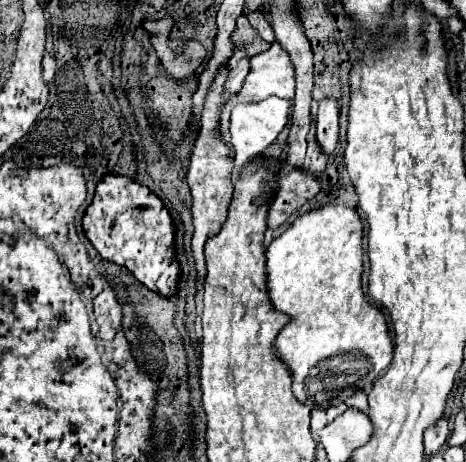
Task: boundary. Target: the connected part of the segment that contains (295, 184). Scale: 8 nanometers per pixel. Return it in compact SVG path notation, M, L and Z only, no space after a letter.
M294 168L290 174L280 178L280 188L268 212L268 228L276 230L284 224L298 208L302 208L308 200L312 200L320 192L320 178Z

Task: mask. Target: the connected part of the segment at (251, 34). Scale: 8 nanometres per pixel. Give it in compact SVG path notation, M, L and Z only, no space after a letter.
M242 16L242 18L238 20L236 30L234 30L234 34L232 34L232 42L234 42L236 46L244 42L244 44L246 44L246 50L250 50L248 56L252 56L254 50L264 50L264 48L268 48L268 42L264 42L264 40L260 38L260 34L250 26L250 22L248 22L246 16Z

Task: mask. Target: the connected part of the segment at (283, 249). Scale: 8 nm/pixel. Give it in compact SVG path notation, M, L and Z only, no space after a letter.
M330 204L330 206L322 206L322 208L316 208L316 210L310 210L302 216L298 216L294 220L294 224L276 240L272 240L272 244L268 246L266 250L266 258L268 258L268 296L274 304L276 310L288 314L292 320L282 328L282 332L278 334L274 346L276 346L276 354L286 362L288 370L292 372L292 390L296 394L296 398L302 402L302 404L308 404L308 406L320 406L320 408L330 408L330 406L338 406L340 402L344 402L346 398L350 398L358 388L364 388L366 384L372 384L374 380L378 380L382 376L382 372L390 366L392 362L392 352L394 352L394 346L392 346L392 338L388 334L388 322L382 314L382 310L374 304L370 304L364 296L364 290L362 290L362 270L364 270L364 248L362 248L362 230L364 230L364 224L362 224L362 218L356 210L344 206L344 204Z

